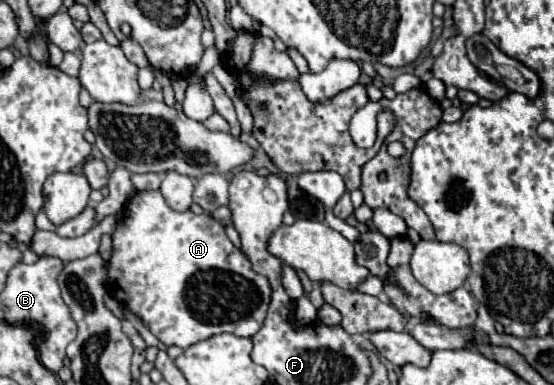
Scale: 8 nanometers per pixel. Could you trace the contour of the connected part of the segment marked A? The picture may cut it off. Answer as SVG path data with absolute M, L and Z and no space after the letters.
M138 191L120 213L112 233L112 257L106 267L108 293L126 305L164 345L178 345L182 349L220 333L234 333L238 337L256 335L270 303L266 277L250 269L250 261L226 237L224 225L208 213L174 213L160 191Z

